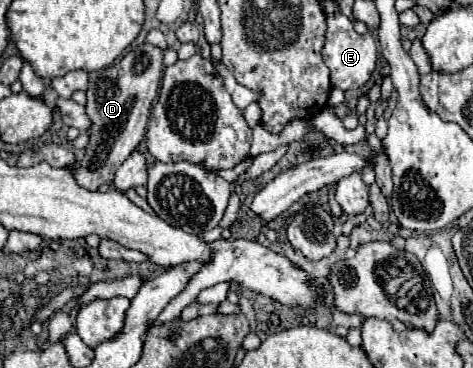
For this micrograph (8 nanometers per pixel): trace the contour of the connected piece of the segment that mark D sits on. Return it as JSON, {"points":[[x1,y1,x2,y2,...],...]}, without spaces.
{"points":[[141,44,137,50,131,48,121,60,107,66,97,80,87,88,87,114,93,122,89,130,89,146,85,150,81,166,71,170,75,182,85,190,97,190,101,184,113,184,115,170,137,150,147,132,147,122,151,114,151,104,157,98,159,84,163,76,163,50]]}

